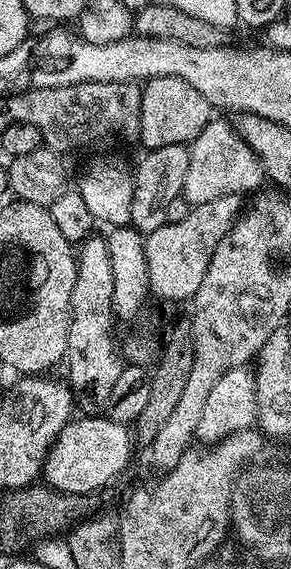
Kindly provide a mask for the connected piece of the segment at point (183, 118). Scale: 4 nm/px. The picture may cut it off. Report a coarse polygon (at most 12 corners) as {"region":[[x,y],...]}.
{"region":[[175,77],[142,85],[143,150],[189,146],[212,119],[196,87]]}

